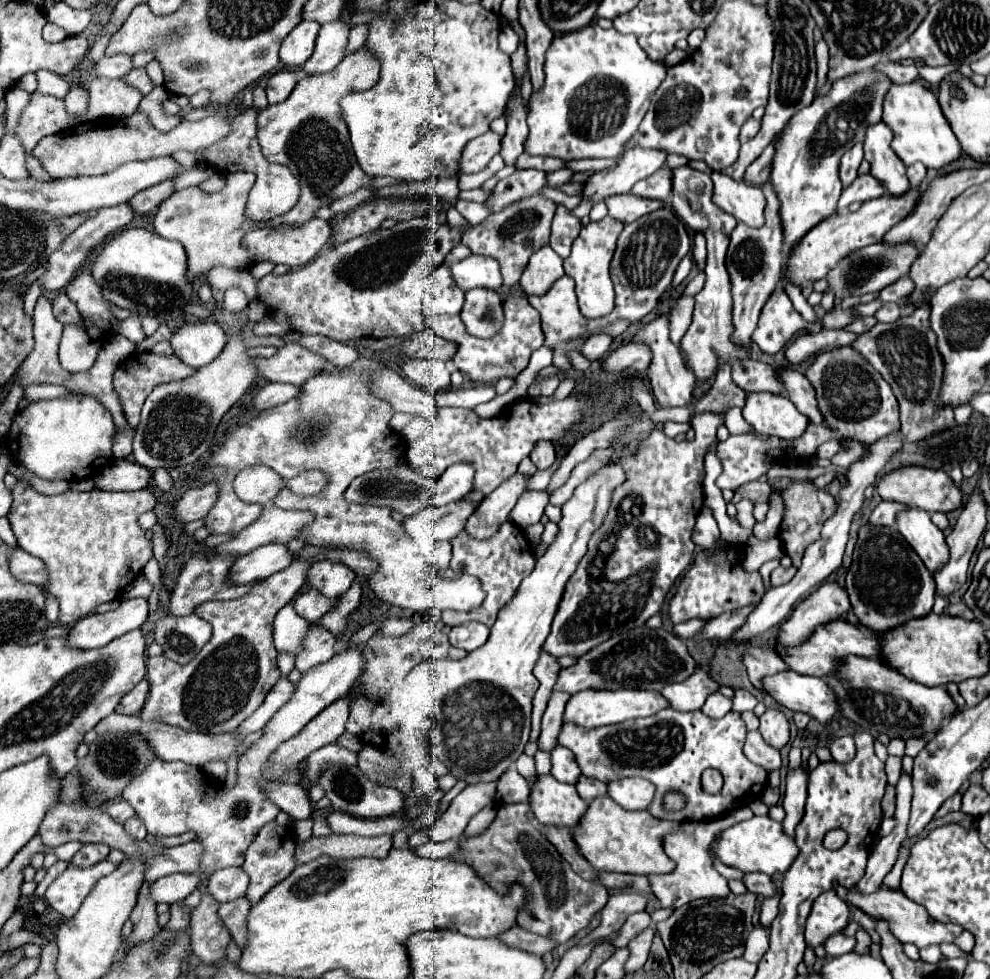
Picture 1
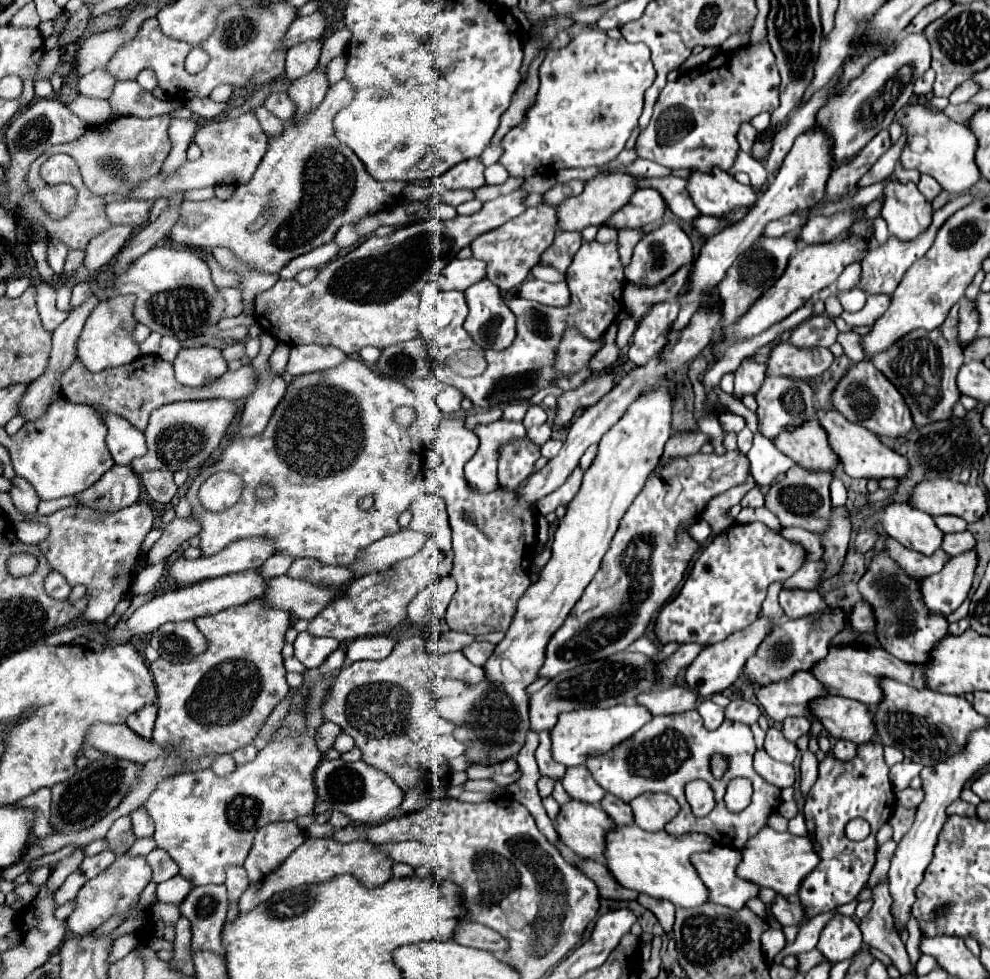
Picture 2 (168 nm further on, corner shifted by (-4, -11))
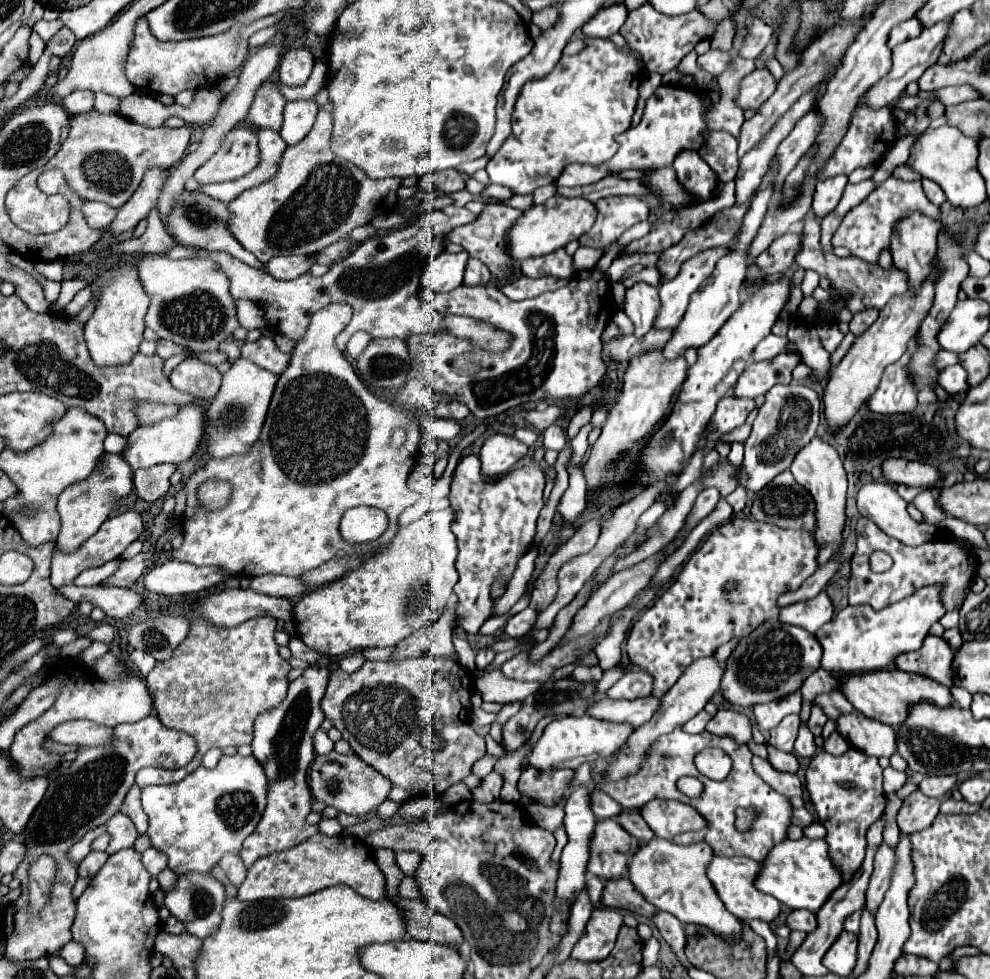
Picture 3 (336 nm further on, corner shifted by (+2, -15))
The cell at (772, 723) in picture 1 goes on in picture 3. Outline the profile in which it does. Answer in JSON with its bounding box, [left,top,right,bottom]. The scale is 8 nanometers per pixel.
[767,744,799,772]

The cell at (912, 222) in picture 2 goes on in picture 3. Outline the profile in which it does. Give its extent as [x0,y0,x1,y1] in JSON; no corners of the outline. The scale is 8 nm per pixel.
[891,212,941,284]

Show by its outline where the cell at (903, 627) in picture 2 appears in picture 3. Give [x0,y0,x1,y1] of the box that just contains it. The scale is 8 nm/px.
[895,634,953,688]

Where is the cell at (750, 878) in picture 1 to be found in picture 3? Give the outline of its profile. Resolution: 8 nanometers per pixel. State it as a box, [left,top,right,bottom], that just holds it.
[787,910,817,932]

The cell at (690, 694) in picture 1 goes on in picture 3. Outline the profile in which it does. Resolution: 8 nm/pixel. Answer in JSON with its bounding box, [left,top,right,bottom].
[587,696,661,728]

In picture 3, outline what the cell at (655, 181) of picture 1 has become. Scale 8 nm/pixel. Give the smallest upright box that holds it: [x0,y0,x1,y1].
[579,196,649,248]

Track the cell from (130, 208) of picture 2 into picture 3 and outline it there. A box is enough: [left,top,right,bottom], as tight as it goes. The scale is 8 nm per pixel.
[83,202,117,230]

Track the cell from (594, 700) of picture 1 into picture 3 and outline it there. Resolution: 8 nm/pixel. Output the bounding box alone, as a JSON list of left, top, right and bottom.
[531,716,633,770]

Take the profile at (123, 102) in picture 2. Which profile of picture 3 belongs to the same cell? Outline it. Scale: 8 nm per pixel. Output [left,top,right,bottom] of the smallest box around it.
[95,93,120,114]

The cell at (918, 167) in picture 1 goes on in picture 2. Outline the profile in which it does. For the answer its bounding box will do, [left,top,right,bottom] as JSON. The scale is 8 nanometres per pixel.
[919,174,943,202]

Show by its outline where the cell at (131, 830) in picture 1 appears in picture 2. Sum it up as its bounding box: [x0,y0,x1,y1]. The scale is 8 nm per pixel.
[131,806,155,838]

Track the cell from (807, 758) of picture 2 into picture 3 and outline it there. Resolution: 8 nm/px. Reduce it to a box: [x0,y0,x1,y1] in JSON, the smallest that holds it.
[793,724,815,758]

